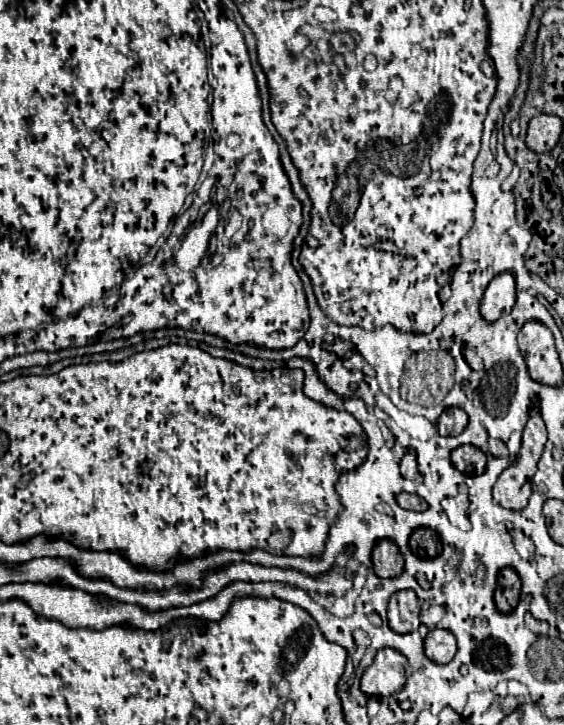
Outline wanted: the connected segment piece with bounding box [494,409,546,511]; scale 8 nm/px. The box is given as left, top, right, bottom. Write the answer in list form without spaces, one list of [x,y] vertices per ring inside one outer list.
[[[538,411],[530,413],[530,421],[522,435],[522,449],[514,465],[502,471],[494,485],[494,501],[504,509],[524,509],[532,495],[532,477],[538,471],[538,459],[546,445],[546,427]]]

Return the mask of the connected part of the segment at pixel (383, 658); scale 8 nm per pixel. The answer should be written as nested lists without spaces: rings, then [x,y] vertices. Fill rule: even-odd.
[[[384,647],[376,653],[374,663],[362,673],[360,689],[368,697],[388,697],[398,693],[408,677],[408,659],[396,649]]]

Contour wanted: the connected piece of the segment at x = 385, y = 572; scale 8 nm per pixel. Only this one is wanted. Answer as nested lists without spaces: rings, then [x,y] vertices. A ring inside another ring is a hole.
[[[382,539],[378,541],[378,545],[374,547],[372,553],[372,563],[374,563],[374,573],[380,579],[390,579],[390,577],[398,577],[404,571],[404,559],[400,549],[388,541]]]

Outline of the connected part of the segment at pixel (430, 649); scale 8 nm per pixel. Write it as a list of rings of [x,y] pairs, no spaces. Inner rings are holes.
[[[432,629],[424,639],[424,649],[434,663],[448,663],[456,655],[456,637],[446,629]]]

